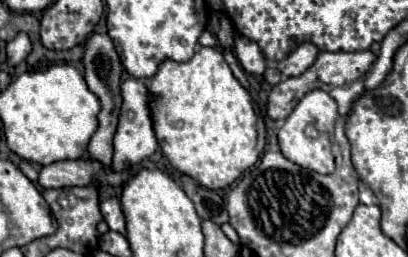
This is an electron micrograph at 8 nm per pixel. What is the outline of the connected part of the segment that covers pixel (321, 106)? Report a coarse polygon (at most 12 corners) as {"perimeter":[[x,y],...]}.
{"perimeter":[[308,92],[278,132],[282,154],[334,172],[336,100]]}

